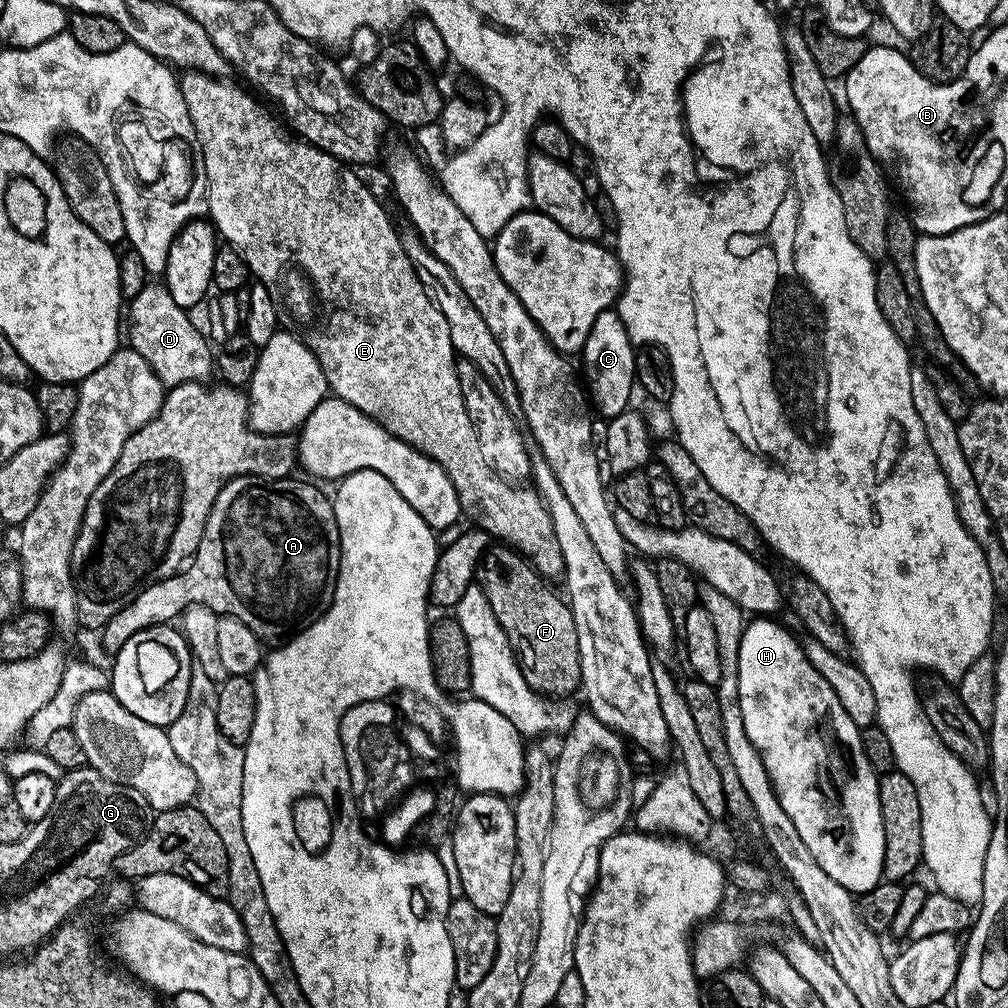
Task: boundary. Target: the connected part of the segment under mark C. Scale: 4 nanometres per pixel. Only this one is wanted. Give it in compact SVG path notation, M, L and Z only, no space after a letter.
M608 309L603 311L602 314L594 320L594 326L591 327L590 334L587 335L587 340L584 343L584 347L581 348L580 358L582 358L582 364L584 366L584 372L582 368L582 374L584 374L586 388L593 402L599 410L597 412L601 417L605 419L612 419L618 414L625 412L629 409L628 404L632 396L632 388L635 389L635 345L629 338L629 334L626 333L625 323L622 322L620 315L615 309Z

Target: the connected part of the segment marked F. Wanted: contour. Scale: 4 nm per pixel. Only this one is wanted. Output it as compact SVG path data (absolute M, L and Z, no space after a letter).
M507 546L489 547L476 565L474 580L486 594L486 602L490 602L490 610L494 610L494 618L498 618L498 626L502 626L529 686L544 698L568 698L572 691L577 691L578 626L574 626L567 599L561 593L559 596L519 552Z

